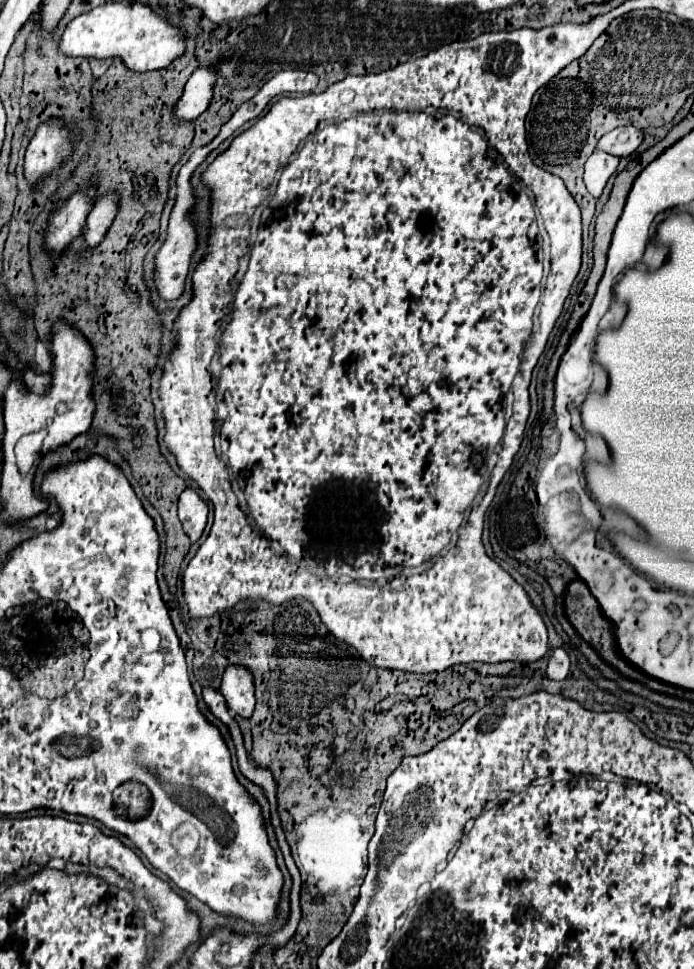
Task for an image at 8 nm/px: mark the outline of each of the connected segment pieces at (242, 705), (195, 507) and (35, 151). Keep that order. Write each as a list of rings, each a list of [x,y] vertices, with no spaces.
[[[234,665],[228,667],[222,677],[220,693],[224,695],[230,711],[234,711],[236,715],[240,715],[244,719],[250,719],[256,699],[254,699],[252,675],[248,669],[234,667]]]
[[[186,489],[178,501],[178,517],[180,517],[180,523],[186,531],[186,535],[190,537],[190,541],[196,543],[206,527],[208,505],[200,499],[200,495],[196,491]]]
[[[56,117],[38,127],[34,139],[28,145],[24,161],[24,173],[32,185],[50,171],[56,171],[60,163],[64,163],[68,151],[72,151],[72,141],[68,139],[68,135],[70,133],[64,121]]]

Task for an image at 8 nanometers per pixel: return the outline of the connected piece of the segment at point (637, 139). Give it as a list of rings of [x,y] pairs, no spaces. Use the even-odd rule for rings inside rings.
[[[616,127],[610,133],[606,133],[600,141],[598,141],[598,149],[608,151],[612,155],[618,157],[628,157],[630,153],[634,153],[640,143],[642,143],[642,131],[636,127]]]

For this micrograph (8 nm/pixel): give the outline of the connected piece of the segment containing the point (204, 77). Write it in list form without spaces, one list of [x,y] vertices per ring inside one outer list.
[[[208,65],[208,67],[198,67],[190,75],[190,79],[186,83],[186,91],[174,109],[176,119],[190,121],[208,109],[208,105],[212,101],[212,87],[216,85],[214,71],[216,71],[216,65]]]

